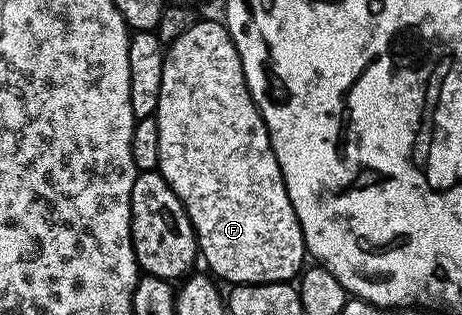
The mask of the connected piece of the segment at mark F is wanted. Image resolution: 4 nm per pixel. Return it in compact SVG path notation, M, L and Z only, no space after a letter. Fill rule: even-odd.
M199 19L197 24L184 30L184 34L180 34L180 38L176 38L168 45L166 61L164 62L164 78L160 78L160 102L158 103L156 119L160 130L160 158L158 159L157 171L162 173L162 177L166 179L168 186L176 194L176 198L180 198L180 202L194 227L194 237L198 239L201 259L203 261L206 259L207 266L211 268L209 271L219 281L227 280L227 285L230 286L236 284L281 284L293 281L303 271L302 259L307 259L308 256L304 234L300 230L296 210L288 198L288 190L284 186L282 171L270 145L270 135L266 129L266 123L248 90L248 82L244 78L244 66L240 62L236 42L232 42L225 23L218 21L217 24L214 20Z

